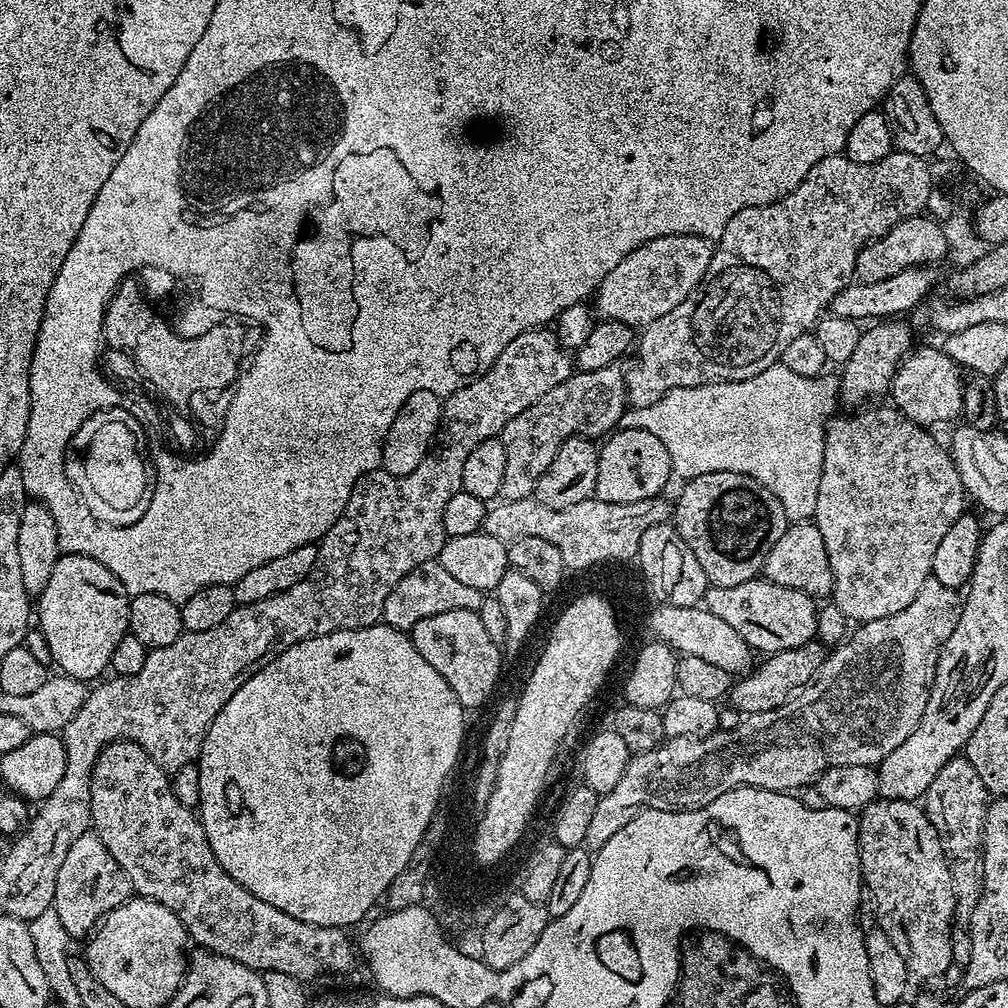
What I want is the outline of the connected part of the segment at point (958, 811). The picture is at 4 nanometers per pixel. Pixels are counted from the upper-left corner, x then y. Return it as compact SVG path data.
M964 756L951 759L934 778L934 782L930 782L922 798L923 810L933 824L934 830L940 835L942 850L952 880L955 917L960 920L966 920L971 916L983 888L980 857L989 800L990 793L985 789L982 778Z

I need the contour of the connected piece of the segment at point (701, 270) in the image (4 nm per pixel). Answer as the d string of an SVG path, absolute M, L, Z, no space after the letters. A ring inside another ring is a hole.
M663 236L638 246L602 282L594 293L594 312L600 320L629 324L633 330L670 314L689 296L706 274L714 248L700 236Z

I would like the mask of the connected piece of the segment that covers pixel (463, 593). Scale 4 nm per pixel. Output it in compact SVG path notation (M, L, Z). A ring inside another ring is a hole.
M427 560L422 566L410 570L394 590L386 597L386 606L382 617L383 623L392 630L405 634L411 633L422 618L430 618L433 614L442 614L442 610L477 611L484 601L485 593L474 590L474 586L465 586L442 567L436 560Z

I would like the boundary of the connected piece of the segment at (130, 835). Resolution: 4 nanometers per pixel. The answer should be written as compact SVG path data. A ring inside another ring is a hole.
M116 740L100 751L90 778L90 810L91 831L102 838L102 846L110 850L114 862L126 870L126 878L130 878L133 893L158 902L173 912L188 931L189 941L193 945L234 962L242 962L242 966L252 968L255 972L290 974L290 978L301 982L316 980L327 972L332 976L348 972L352 963L358 960L353 941L352 944L348 941L349 933L345 929L314 926L310 922L290 918L286 910L278 910L278 906L262 902L262 898L234 882L234 878L222 870L218 858L214 858L214 850L210 850L210 842L199 815L174 798L169 773L160 768L154 758L150 758L141 744L133 740Z

